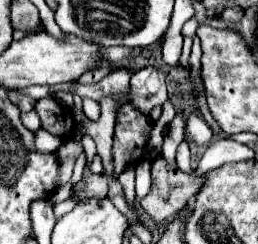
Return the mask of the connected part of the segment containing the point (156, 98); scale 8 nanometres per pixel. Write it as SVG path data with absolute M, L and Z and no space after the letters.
M147 66L131 76L131 106L141 114L163 106L167 100L165 76L153 66Z

